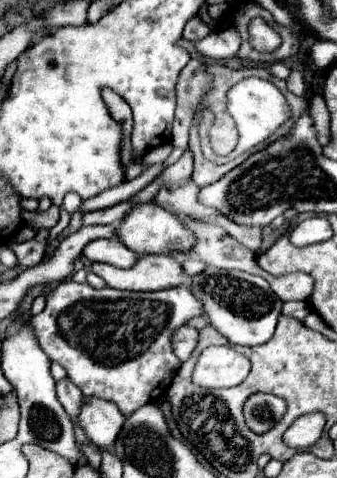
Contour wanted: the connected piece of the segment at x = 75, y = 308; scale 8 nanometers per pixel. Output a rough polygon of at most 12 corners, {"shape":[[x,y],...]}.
{"shape":[[64,280],[30,326],[84,396],[126,416],[182,366],[202,304]]}

